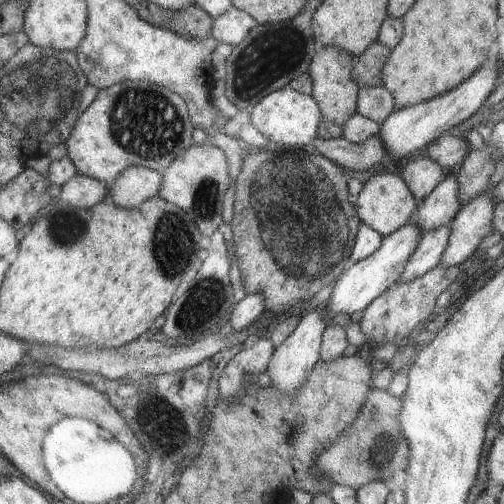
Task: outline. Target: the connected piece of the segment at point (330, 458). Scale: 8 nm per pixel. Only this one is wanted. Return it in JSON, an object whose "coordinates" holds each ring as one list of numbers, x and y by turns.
{"coordinates":[[370,388,366,393,364,404,356,420,341,432,338,440,335,440,315,460,317,472,320,471,331,480,332,485,346,485,358,490,361,486,372,481,388,480,395,472,401,471,407,465,409,448,399,425,399,412,401,411,402,399,392,396,386,389]]}

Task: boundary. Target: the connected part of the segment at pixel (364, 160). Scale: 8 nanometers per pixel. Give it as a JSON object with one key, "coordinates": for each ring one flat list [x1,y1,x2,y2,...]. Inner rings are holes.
{"coordinates":[[379,134,361,143,348,142,342,136,329,139,316,136,310,144,314,145,320,155,352,174,368,170,388,157]]}

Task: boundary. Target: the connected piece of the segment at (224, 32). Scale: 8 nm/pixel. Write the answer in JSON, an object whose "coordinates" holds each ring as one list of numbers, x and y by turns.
{"coordinates":[[232,7,219,17,212,18,211,25,213,29,210,36,219,43,236,46,258,23,250,15,246,16,246,12]]}

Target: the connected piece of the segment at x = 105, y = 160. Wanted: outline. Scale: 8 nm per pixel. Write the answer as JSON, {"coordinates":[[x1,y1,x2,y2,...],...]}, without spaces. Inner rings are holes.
{"coordinates":[[132,80,120,82,102,89,96,99,80,114,65,142,67,155,50,163,47,177,54,186,62,186,70,177,80,173,110,186,128,167,144,166,162,173,175,158,192,145,193,130,194,126,186,110,186,104,174,92,156,88,154,84,148,82,132,82]]}

